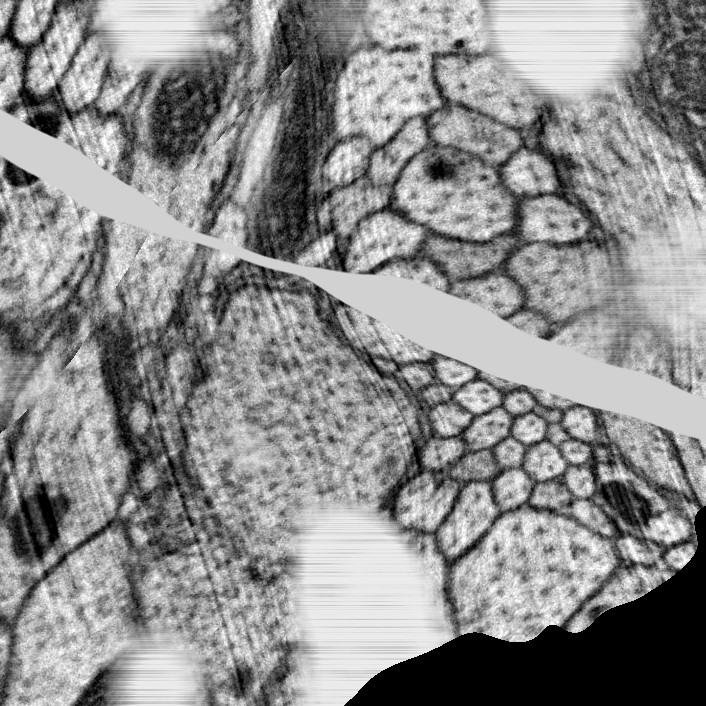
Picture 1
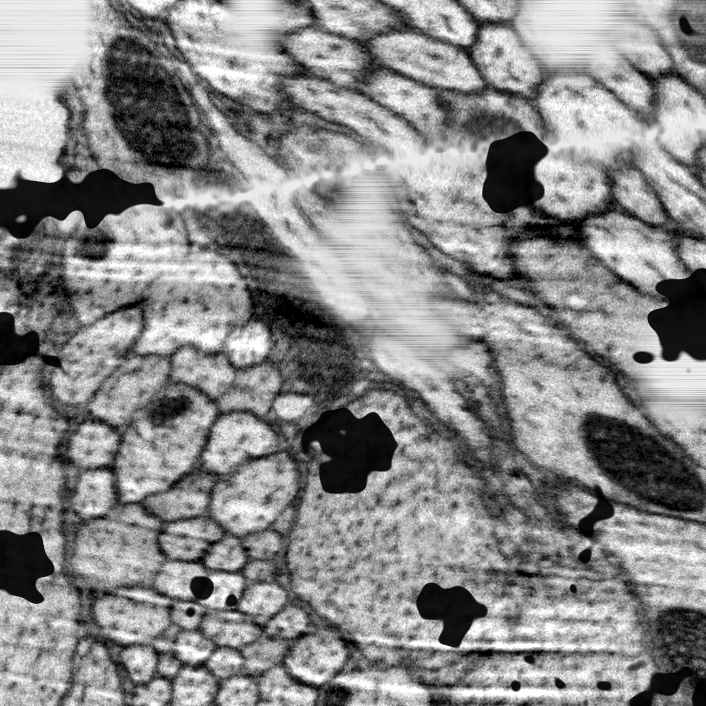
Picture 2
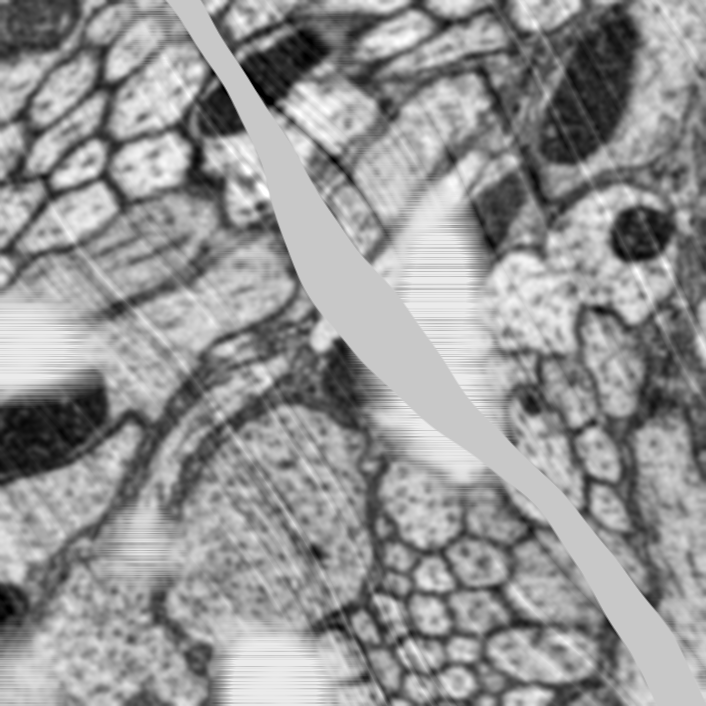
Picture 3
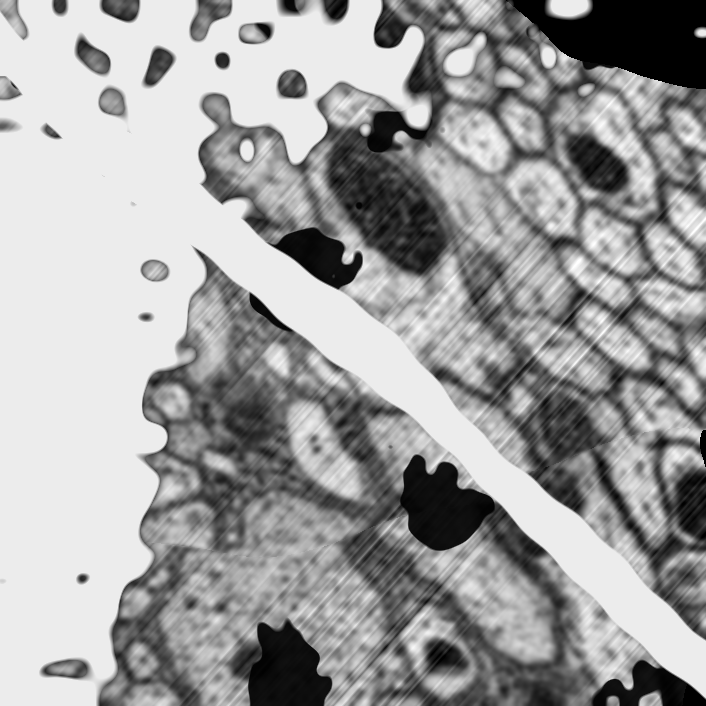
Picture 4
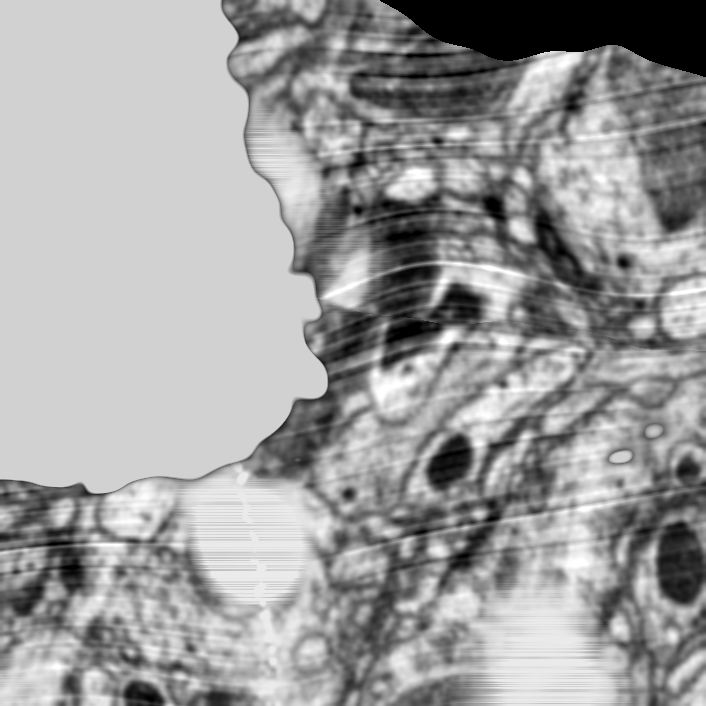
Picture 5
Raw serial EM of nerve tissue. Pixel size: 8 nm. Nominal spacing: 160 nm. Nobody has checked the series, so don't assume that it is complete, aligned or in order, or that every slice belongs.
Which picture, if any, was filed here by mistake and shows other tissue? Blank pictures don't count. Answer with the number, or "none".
5

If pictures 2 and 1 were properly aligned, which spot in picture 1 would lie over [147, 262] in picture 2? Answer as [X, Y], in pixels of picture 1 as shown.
[417, 24]

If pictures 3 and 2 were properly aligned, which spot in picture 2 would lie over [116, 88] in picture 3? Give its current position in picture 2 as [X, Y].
[608, 85]

